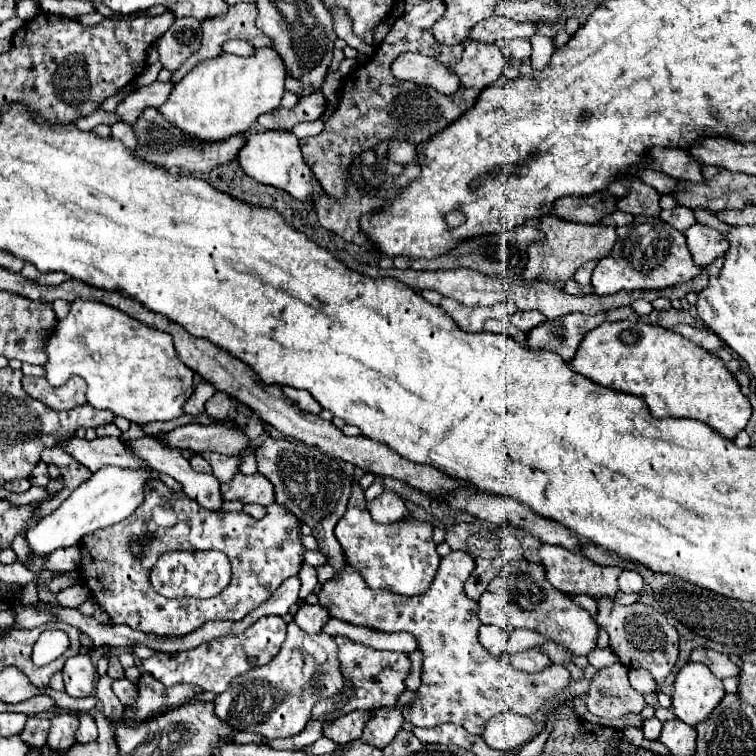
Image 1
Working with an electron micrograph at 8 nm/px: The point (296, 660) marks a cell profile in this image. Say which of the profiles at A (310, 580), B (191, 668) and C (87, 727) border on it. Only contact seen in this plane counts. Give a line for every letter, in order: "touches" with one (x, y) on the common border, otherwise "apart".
A: apart
B: touches (258, 666)
C: apart

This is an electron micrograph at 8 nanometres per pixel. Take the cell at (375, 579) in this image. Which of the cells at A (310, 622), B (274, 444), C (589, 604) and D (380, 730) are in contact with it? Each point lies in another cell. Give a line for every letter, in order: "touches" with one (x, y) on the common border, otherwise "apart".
A: apart
B: touches (337, 522)
C: apart
D: apart

